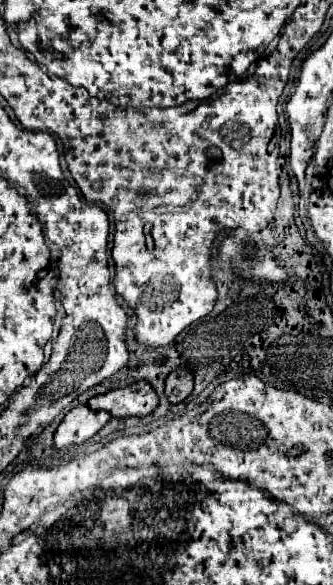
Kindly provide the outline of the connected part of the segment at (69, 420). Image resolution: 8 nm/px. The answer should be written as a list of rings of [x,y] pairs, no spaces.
[[[78,404],[60,422],[54,434],[54,446],[64,448],[72,444],[82,444],[84,440],[92,438],[110,418],[112,416],[106,410],[94,412],[92,408],[88,408],[88,404]]]

